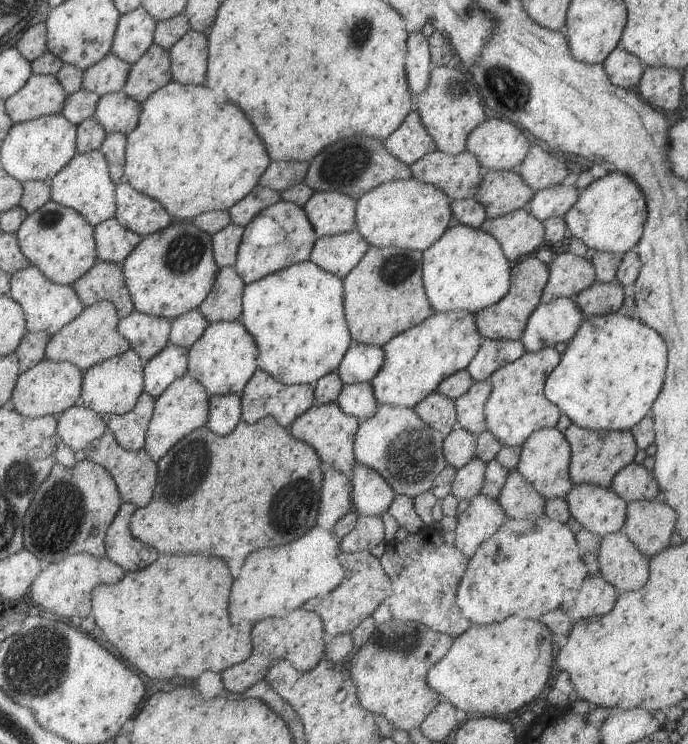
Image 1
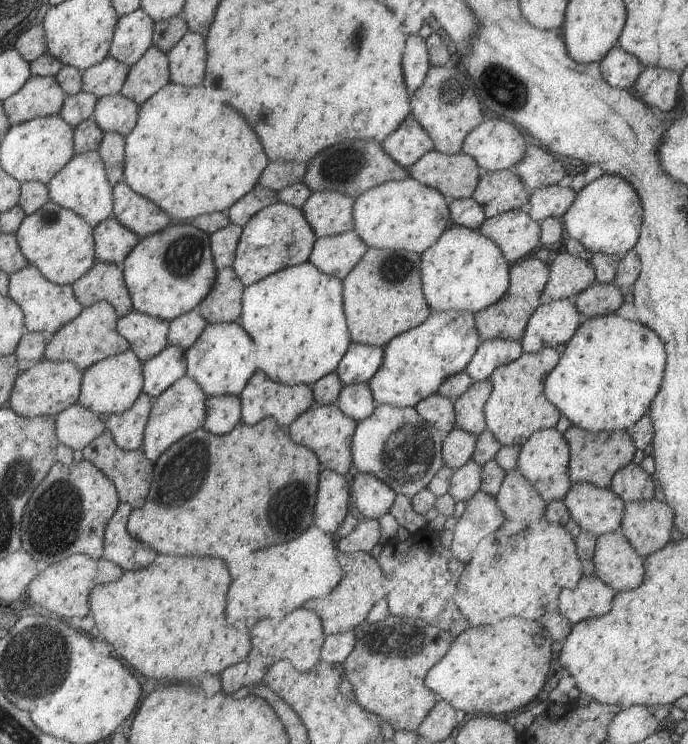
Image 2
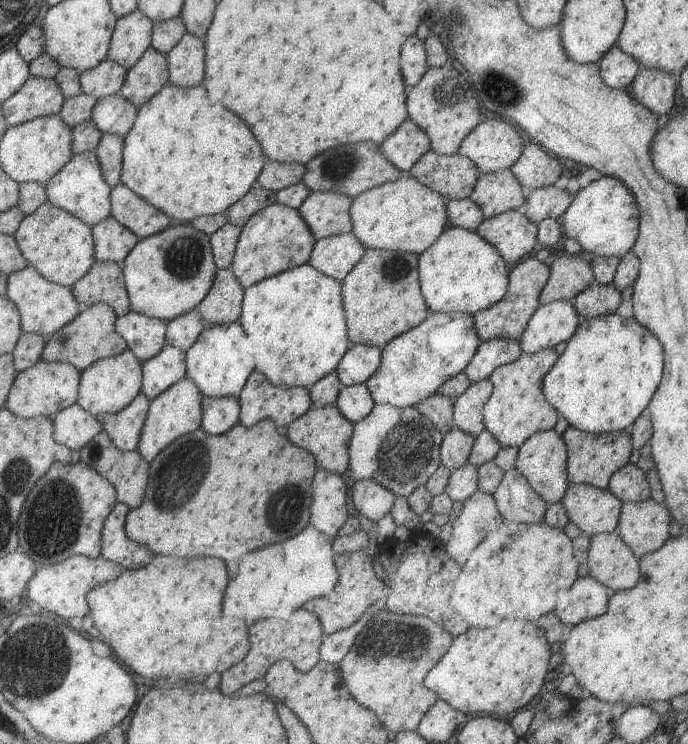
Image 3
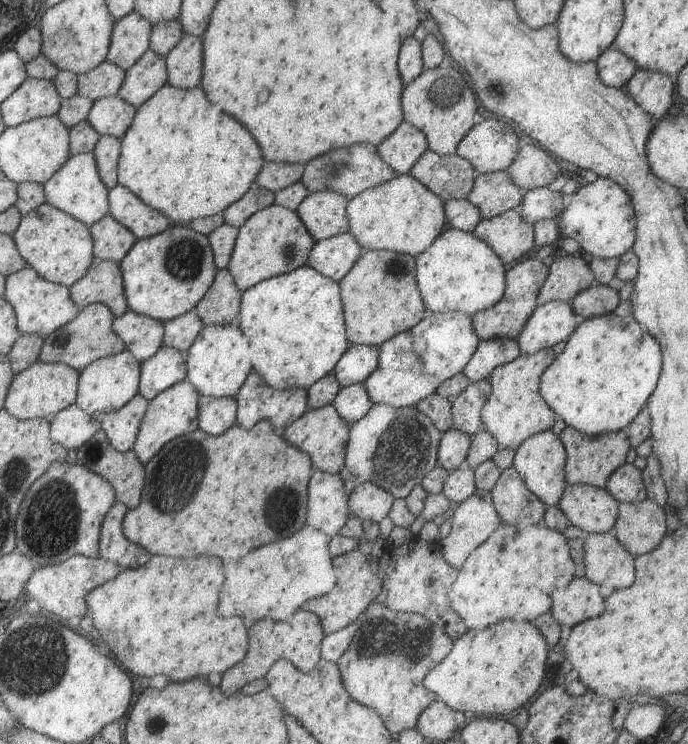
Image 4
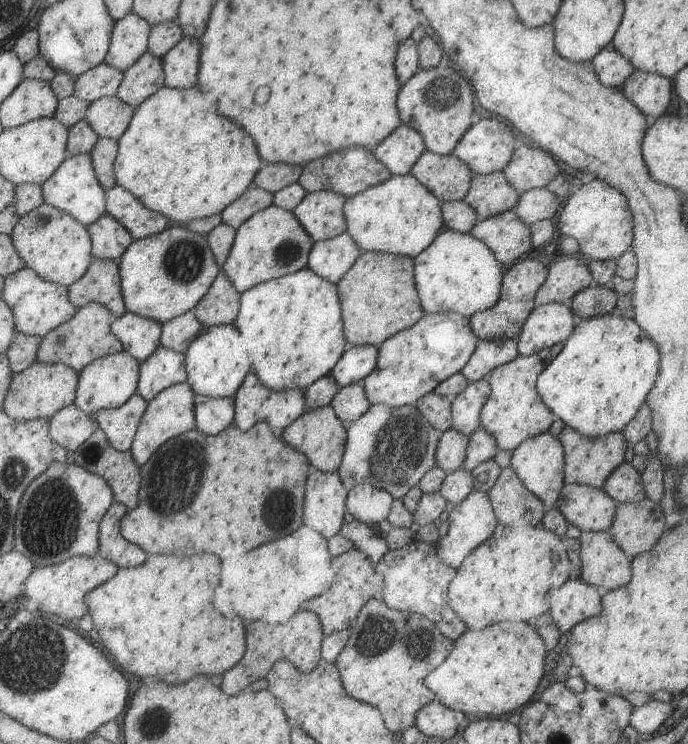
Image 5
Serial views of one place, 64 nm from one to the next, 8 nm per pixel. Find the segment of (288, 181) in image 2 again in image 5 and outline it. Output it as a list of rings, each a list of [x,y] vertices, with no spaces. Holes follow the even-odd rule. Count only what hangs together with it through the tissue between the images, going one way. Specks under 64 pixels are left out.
[[[263,163],[263,166],[254,174],[251,184],[273,194],[288,184],[297,183],[301,171],[301,165]]]

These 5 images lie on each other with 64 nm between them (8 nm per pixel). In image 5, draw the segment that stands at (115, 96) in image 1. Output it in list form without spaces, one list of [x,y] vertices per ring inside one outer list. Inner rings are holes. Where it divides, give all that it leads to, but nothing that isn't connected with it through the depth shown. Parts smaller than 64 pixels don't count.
[[[115,96],[101,97],[89,103],[83,120],[98,137],[117,140],[125,132],[133,111],[132,106],[127,106]]]

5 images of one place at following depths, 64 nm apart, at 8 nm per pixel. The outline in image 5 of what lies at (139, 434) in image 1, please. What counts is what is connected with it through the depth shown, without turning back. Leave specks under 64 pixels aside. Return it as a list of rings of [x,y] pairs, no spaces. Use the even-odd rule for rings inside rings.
[[[136,392],[121,406],[114,409],[98,410],[89,414],[108,438],[109,444],[118,451],[130,448],[136,426],[147,403]]]

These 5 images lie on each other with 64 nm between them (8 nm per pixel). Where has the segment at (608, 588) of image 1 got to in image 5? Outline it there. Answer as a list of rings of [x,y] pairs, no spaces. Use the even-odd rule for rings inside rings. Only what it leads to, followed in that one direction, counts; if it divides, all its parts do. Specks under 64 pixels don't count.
[[[568,578],[556,589],[549,589],[546,594],[546,599],[549,603],[547,612],[561,634],[567,633],[578,622],[586,618],[598,616],[602,609],[600,597],[596,588],[589,583],[583,582],[580,578]]]

